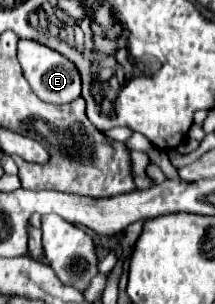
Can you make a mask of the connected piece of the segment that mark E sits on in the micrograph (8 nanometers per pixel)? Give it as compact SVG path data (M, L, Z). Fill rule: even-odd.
M20 40L18 42L18 62L22 66L24 78L28 80L32 92L48 104L68 104L76 98L80 98L80 74L68 62L64 56L56 54L54 50L48 50L46 46L40 46L32 40Z

